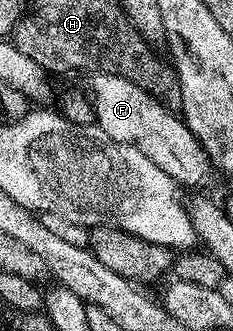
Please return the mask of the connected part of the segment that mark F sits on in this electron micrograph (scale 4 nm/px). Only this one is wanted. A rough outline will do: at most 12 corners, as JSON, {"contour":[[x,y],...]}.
{"contour":[[121,75],[89,80],[94,124],[180,186],[211,160],[187,122]]}

